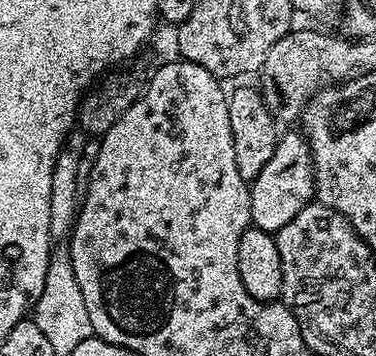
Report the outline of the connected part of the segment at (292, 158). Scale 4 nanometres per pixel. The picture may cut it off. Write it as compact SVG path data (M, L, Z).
M298 130L291 131L288 135L287 132L280 134L277 149L273 149L273 157L269 157L265 169L261 169L257 178L250 180L249 186L251 221L262 231L279 231L312 202L313 168L307 144Z

